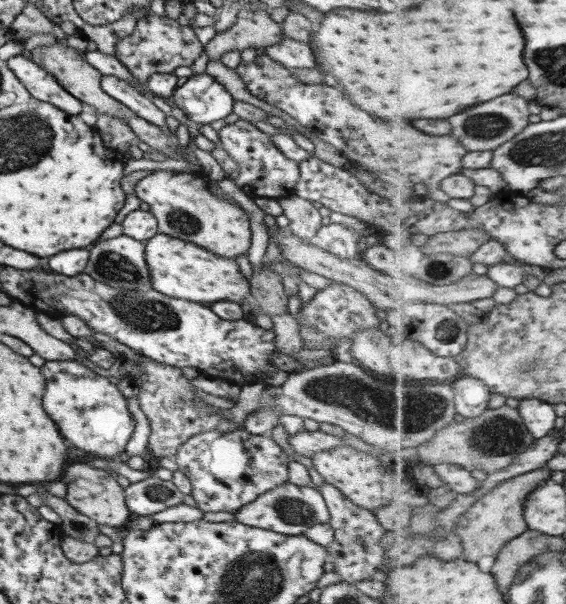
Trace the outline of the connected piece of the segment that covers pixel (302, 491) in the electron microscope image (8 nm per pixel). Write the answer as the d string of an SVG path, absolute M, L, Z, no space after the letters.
M287 482L259 494L251 503L240 507L234 517L240 524L291 536L303 534L315 523L328 523L330 515L324 499L315 488L311 485L301 487Z

